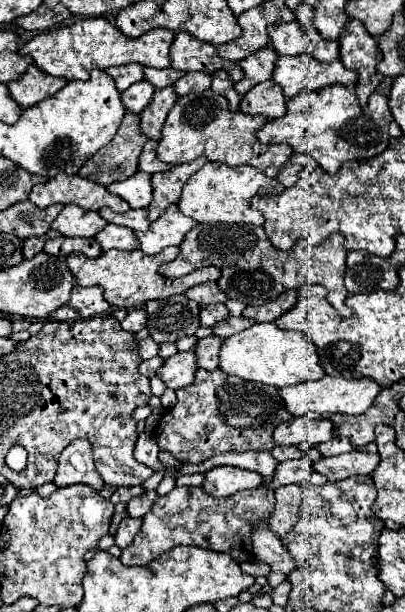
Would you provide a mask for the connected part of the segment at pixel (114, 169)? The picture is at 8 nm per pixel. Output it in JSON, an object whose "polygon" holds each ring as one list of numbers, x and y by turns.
{"polygon":[[127,112,111,144,91,156,79,170,79,176,101,186,133,176,137,172,139,154,145,142,147,138,139,130,139,116]]}

